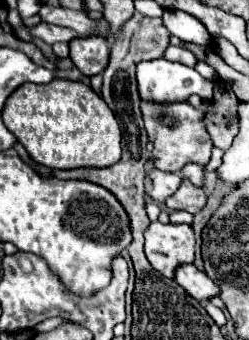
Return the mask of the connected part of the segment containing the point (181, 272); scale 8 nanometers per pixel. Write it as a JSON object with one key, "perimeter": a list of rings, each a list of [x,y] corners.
{"perimeter":[[[185,264],[175,270],[175,282],[183,286],[195,300],[209,300],[217,294],[217,284],[195,264]]]}

